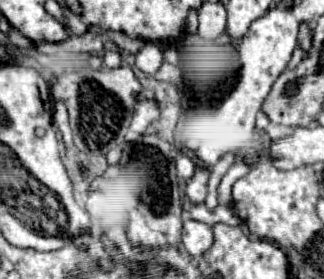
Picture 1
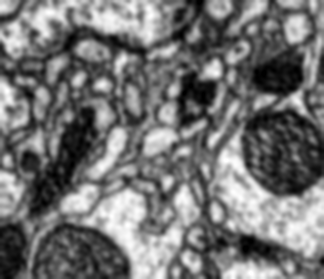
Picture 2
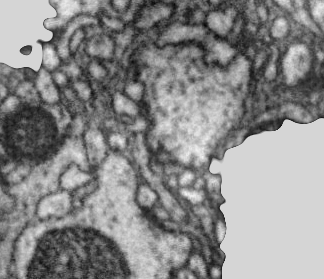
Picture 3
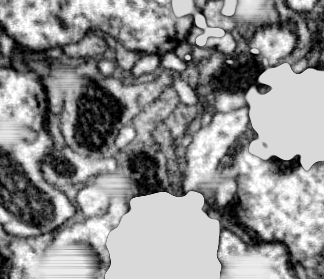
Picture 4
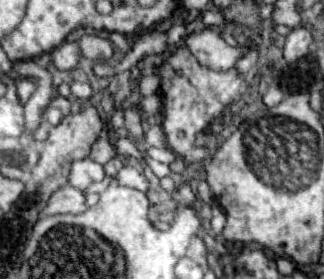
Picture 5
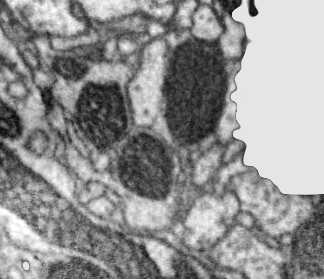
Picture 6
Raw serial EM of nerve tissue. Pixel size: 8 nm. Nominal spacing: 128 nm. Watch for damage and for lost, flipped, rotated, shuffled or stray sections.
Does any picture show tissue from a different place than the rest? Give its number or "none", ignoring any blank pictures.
none

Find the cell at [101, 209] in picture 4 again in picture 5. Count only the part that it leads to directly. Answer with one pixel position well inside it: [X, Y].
[67, 200]

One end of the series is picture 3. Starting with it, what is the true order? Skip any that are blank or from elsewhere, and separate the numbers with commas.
3, 5, 2, 4, 1, 6

